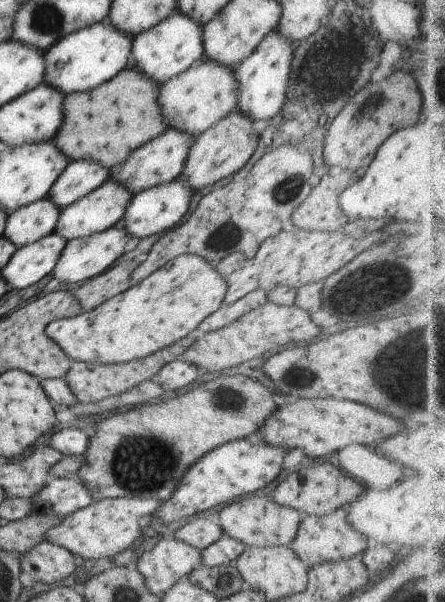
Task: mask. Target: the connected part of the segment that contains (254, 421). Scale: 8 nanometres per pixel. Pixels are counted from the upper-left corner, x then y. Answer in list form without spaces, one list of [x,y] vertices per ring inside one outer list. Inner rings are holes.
[[[242,374],[224,376],[201,383],[201,388],[193,388],[181,395],[166,395],[154,402],[143,403],[122,414],[115,412],[102,419],[95,428],[95,434],[83,454],[84,462],[77,470],[77,479],[89,489],[95,500],[109,497],[135,497],[138,499],[167,500],[181,480],[185,468],[193,464],[203,454],[227,442],[247,438],[262,427],[264,420],[277,408],[273,401],[275,390],[267,390],[265,384]]]

